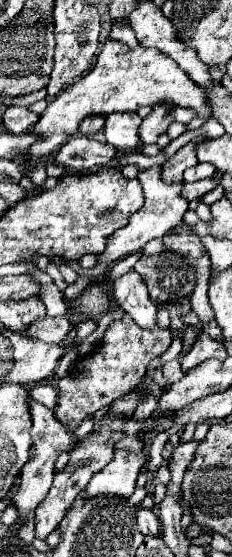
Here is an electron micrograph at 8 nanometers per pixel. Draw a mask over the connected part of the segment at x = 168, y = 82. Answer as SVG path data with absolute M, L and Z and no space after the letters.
M108 39L98 55L94 69L80 81L66 87L52 103L48 103L40 121L30 129L40 137L40 141L34 147L30 147L30 157L52 155L60 145L66 143L68 137L72 137L78 131L80 121L88 115L136 111L144 105L152 107L156 103L166 103L166 101L178 107L188 107L198 117L206 117L206 119L212 117L206 105L204 89L194 85L186 77L186 73L178 65L174 65L170 57L158 53L158 49L146 49L142 45L138 45L136 49L128 49L120 41Z

